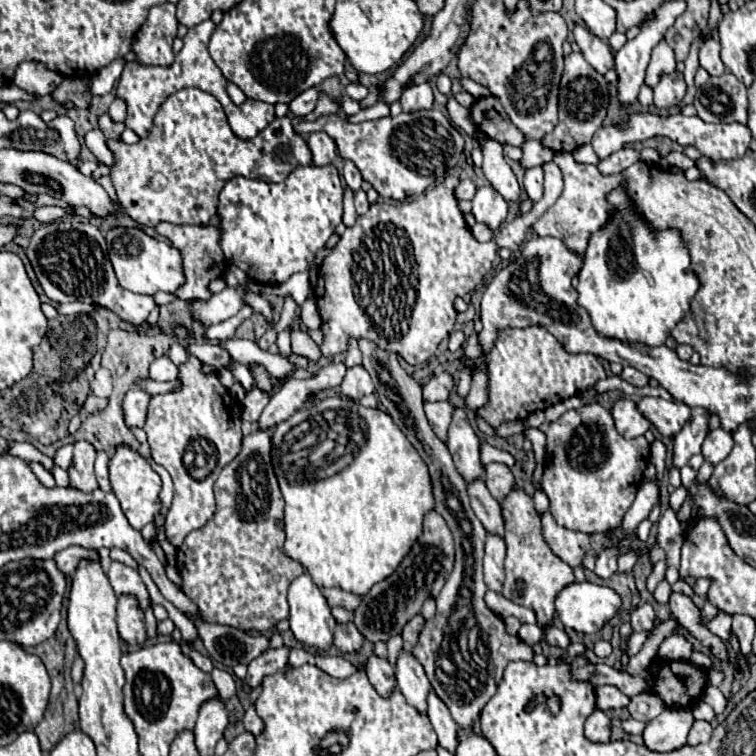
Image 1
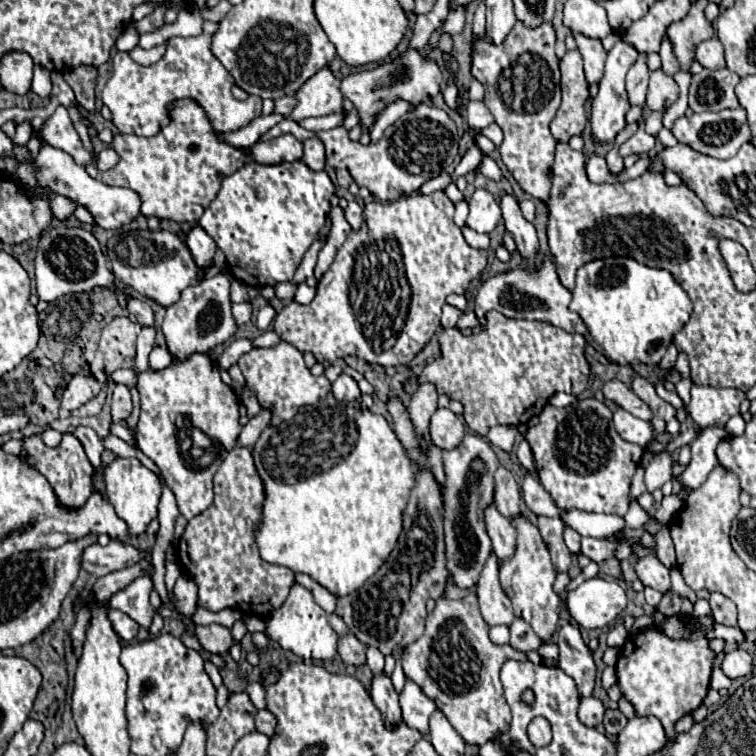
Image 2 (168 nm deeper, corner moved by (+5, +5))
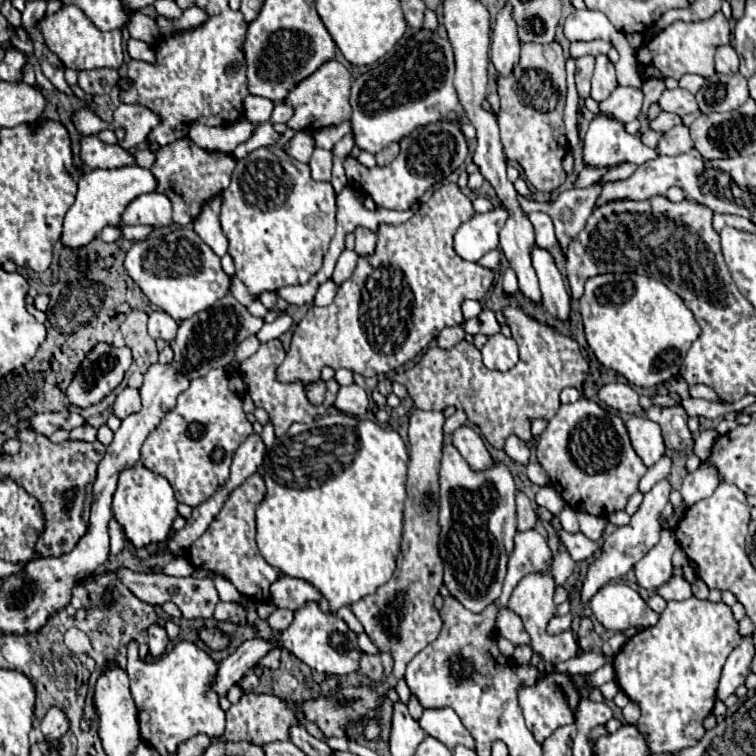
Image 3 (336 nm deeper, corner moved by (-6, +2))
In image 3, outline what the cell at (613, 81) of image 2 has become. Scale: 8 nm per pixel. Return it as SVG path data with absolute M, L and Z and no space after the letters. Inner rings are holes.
M605 113L595 115L583 141L583 159L587 165L595 167L615 165L625 161L643 165L645 161L655 157L657 153L645 147L639 135L629 135L621 121Z

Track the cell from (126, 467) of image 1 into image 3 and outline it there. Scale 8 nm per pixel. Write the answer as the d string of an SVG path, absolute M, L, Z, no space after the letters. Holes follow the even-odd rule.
M139 461L135 463L135 467L119 475L119 485L113 495L113 511L115 511L115 519L123 525L125 537L135 547L145 547L149 543L161 543L169 537L171 523L177 517L177 499L169 481L153 473Z

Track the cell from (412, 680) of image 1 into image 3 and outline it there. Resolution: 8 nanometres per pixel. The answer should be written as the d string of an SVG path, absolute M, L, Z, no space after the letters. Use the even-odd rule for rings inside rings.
M449 707L423 709L423 715L419 717L419 725L427 735L439 739L449 749L453 749L455 745L465 745L473 749L473 737L463 727L457 713Z

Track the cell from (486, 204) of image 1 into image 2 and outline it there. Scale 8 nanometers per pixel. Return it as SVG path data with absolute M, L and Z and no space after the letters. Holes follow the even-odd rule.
M480 188L472 194L468 204L470 204L470 214L468 214L466 226L472 228L474 232L490 234L502 218L498 202L492 198L492 194L488 190Z

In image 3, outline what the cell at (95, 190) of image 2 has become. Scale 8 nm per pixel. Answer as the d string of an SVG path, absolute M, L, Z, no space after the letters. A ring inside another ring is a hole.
M145 193L133 199L123 215L119 227L129 227L129 225L153 225L153 227L163 227L171 225L171 201L165 195L159 193Z

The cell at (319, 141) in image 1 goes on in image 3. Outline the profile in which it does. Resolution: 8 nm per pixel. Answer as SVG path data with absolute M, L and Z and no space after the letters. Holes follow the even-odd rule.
M315 149L313 157L309 161L311 177L315 181L331 181L331 167L333 167L333 155L327 149Z

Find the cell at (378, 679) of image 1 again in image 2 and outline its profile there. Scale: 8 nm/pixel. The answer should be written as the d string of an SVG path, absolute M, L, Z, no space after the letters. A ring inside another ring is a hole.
M386 674L372 680L370 696L380 714L384 716L384 724L388 724L388 728L396 728L396 724L400 724L402 720L400 704L398 704L398 694Z

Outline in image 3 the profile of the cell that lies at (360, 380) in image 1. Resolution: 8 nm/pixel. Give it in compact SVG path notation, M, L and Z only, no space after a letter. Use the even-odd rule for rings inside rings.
M353 383L353 385L347 385L347 387L339 389L335 407L339 411L343 411L343 413L349 413L349 415L355 415L355 417L363 417L367 413L367 407L369 407L369 397L367 397L363 387Z

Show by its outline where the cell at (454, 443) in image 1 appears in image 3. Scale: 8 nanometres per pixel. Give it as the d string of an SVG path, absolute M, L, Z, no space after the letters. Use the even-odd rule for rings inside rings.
M447 445L443 451L441 471L441 541L439 553L443 555L445 587L469 611L479 613L495 603L501 595L501 585L507 569L507 555L513 547L515 523L515 481L509 467L501 461L495 465L473 471L469 463Z

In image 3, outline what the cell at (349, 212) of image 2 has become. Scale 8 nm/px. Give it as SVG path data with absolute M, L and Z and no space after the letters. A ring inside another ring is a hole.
M357 227L355 229L355 251L359 255L371 255L371 251L375 251L375 241L377 241L377 235L375 231L367 229L367 227Z

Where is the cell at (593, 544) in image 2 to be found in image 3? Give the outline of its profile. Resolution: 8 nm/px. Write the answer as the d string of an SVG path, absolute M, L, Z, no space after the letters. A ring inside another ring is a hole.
M553 517L553 527L557 531L557 535L563 539L563 543L567 543L567 549L571 553L571 557L575 561L585 561L585 559L591 559L595 553L597 553L597 543L593 539L587 539L583 533L579 535L571 535L571 533L565 533L559 525L559 519Z

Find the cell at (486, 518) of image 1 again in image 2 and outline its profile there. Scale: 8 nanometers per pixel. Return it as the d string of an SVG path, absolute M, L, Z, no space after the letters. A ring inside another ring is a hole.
M488 506L484 516L486 516L486 528L492 540L496 558L502 564L504 560L512 558L512 552L516 552L516 528L512 528L510 520L500 516L496 506Z

